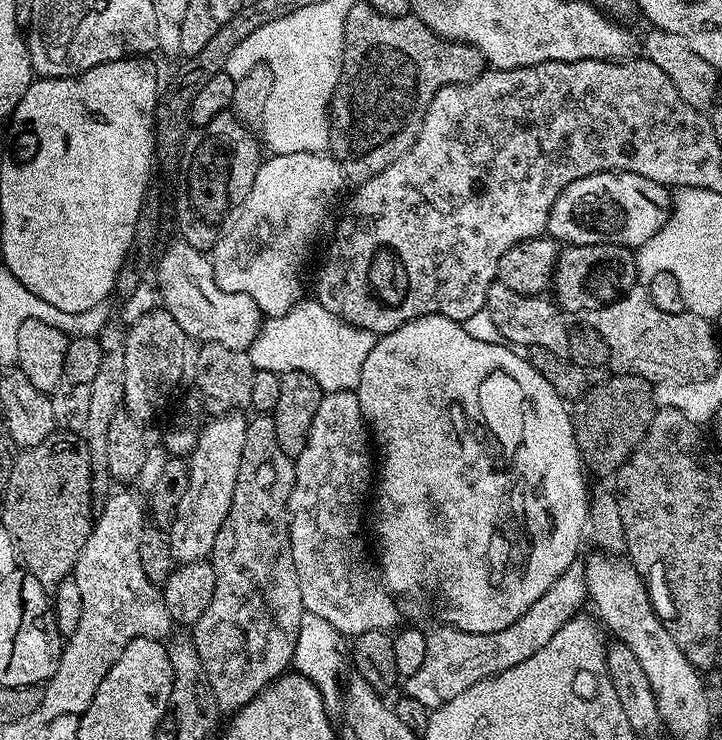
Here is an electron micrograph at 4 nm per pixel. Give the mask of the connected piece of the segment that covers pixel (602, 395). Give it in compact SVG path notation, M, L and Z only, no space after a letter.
M612 374L601 384L594 385L580 400L575 401L570 412L583 467L596 476L611 477L619 472L632 451L642 442L653 411L653 385L641 376Z

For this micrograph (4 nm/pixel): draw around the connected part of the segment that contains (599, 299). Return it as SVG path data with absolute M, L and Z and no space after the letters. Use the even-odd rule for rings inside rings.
M569 244L559 249L556 258L556 271L552 274L552 286L551 291L556 292L554 295L555 303L559 304L565 313L571 314L571 312L585 312L585 314L591 314L596 311L602 304L608 304L611 300L618 299L619 296L623 296L632 288L637 287L638 277L636 274L636 258L631 248L623 248L621 244Z

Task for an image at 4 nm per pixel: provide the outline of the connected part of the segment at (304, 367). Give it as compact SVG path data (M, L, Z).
M304 298L286 314L265 319L261 323L258 338L247 353L257 372L301 372L310 374L310 378L314 378L324 392L347 392L355 389L362 374L362 362L366 362L366 351L348 352L348 332L350 326L345 320L330 314L330 310L326 310L326 306L319 304L315 298Z

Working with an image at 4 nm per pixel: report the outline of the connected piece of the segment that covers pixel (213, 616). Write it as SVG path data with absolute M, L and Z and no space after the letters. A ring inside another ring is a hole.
M256 414L248 420L246 426L246 446L242 450L242 466L238 466L238 482L234 482L234 498L230 502L230 514L226 514L226 522L218 530L218 538L214 538L212 555L210 557L214 566L214 598L210 598L210 606L196 624L191 625L190 635L194 646L198 646L198 658L202 658L202 666L206 670L206 678L210 682L212 697L216 699L216 707L224 714L235 714L259 696L269 684L289 671L292 659L298 646L302 618L306 615L302 602L302 586L298 586L298 570L294 570L294 554L290 546L290 522L288 521L288 503L290 490L294 490L296 466L293 457L282 451L278 443L278 430L274 430L271 415Z

